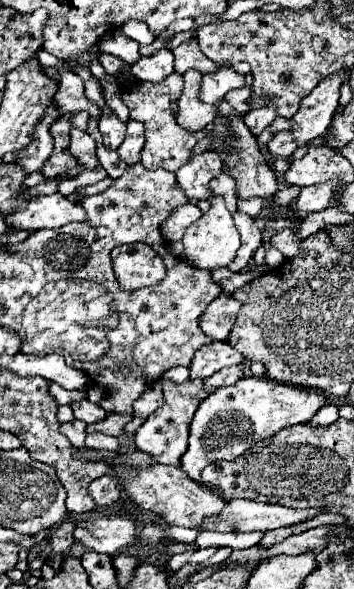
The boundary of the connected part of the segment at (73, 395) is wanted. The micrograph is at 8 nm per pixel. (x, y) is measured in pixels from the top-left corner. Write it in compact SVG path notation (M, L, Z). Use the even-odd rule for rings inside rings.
M54 382L50 384L50 394L56 398L58 404L72 404L76 400L86 398L86 390L66 390Z

